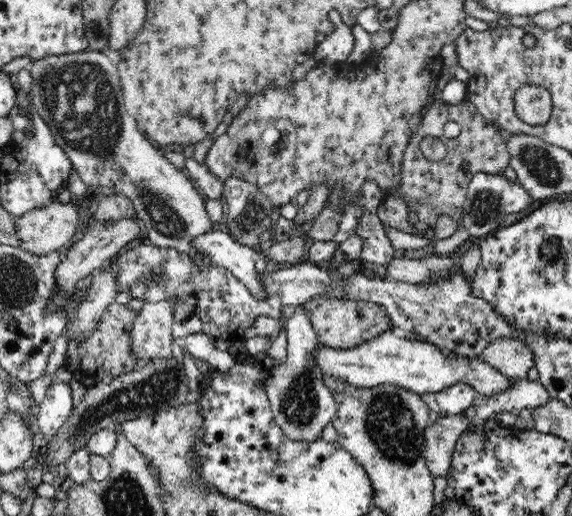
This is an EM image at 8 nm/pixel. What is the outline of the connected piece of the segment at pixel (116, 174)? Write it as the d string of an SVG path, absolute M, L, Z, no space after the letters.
M93 49L47 56L43 60L32 62L31 72L34 83L29 93L29 104L45 119L54 134L55 142L69 157L83 182L91 186L111 186L116 194L127 197L134 206L135 217L145 226L149 245L157 249L173 249L179 255L187 255L199 267L213 266L212 261L194 246L197 237L210 234L214 227L214 220L209 217L206 209L205 198L183 169L171 164L160 152L160 147L137 132L137 121L126 109L118 65L101 51Z

